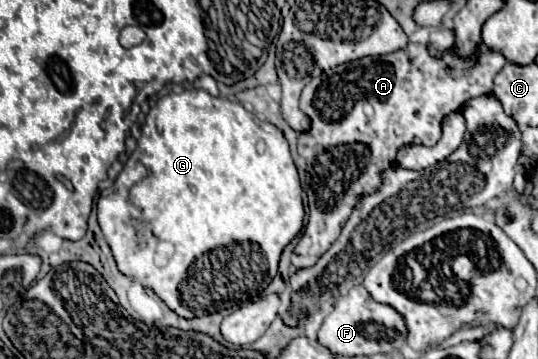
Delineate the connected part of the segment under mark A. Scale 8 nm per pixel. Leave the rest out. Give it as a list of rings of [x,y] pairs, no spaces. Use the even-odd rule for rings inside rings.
[[[409,42],[407,48],[397,52],[353,60],[313,78],[301,94],[301,110],[311,118],[311,130],[303,134],[299,142],[299,154],[307,160],[307,200],[311,212],[305,232],[291,254],[291,264],[295,268],[313,266],[339,238],[339,232],[345,226],[357,198],[373,192],[381,184],[381,172],[393,166],[399,146],[433,146],[441,138],[441,120],[459,110],[469,98],[489,94],[493,90],[495,74],[505,64],[505,56],[489,50],[487,46],[481,46],[479,54],[471,58],[461,58],[455,50],[445,50],[443,56],[431,56],[427,44]],[[317,188],[333,188],[333,196],[325,202],[325,196],[317,194]]]

